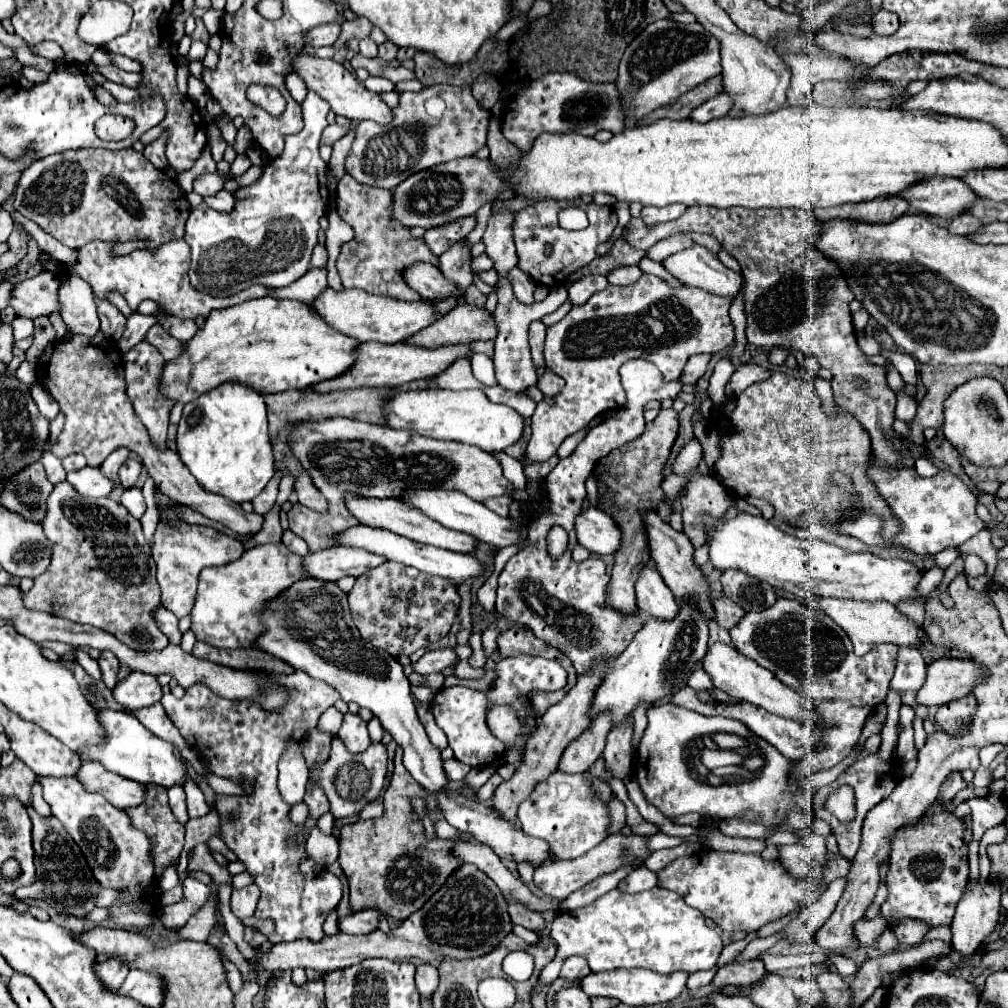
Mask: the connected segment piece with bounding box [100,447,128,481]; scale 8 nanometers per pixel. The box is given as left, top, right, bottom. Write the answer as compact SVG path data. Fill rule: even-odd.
M120 447L120 449L116 449L104 463L102 463L102 471L112 479L112 481L118 481L118 469L122 467L122 463L128 459L128 449L124 449L124 447Z

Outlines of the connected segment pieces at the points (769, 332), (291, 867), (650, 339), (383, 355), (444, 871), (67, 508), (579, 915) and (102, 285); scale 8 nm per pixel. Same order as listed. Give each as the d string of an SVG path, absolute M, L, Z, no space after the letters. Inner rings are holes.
M688 207L686 213L668 223L658 225L646 225L642 219L632 219L628 227L624 229L624 235L628 243L636 249L648 251L652 245L662 241L664 237L678 235L678 233L708 233L712 235L740 265L742 275L746 279L744 283L744 311L746 311L746 339L750 345L760 347L782 347L782 349L798 349L804 355L812 355L820 367L826 367L832 371L832 391L834 401L842 411L852 413L864 429L870 433L872 439L872 451L874 451L874 463L886 469L896 469L898 463L904 463L906 467L914 467L914 459L910 451L904 447L904 443L894 435L892 423L894 423L894 407L896 407L896 395L886 385L886 373L884 367L868 363L866 355L858 349L854 325L852 325L852 313L849 304L854 299L848 283L844 281L840 269L834 261L828 261L824 255L810 249L818 227L812 223L816 217L806 209L744 209L744 207L732 207L732 209L716 209L716 207ZM858 379L866 381L866 389L860 389L856 385Z
M294 671L292 675L266 673L266 677L288 689L288 701L274 711L262 709L260 701L254 699L224 699L204 683L196 683L186 689L182 699L166 693L162 697L162 705L182 737L196 745L204 759L210 761L214 775L234 779L248 789L248 795L244 797L216 795L214 809L222 819L224 843L246 865L246 871L262 889L254 915L258 919L274 921L276 929L274 935L268 937L270 943L276 945L296 939L318 943L324 937L322 925L326 917L342 899L342 883L334 873L326 871L308 857L304 843L288 845L288 839L300 835L304 825L290 821L290 805L280 797L276 787L276 765L288 741L302 739L308 729L314 729L320 715L340 699L340 693L328 683L312 679L304 671ZM240 777L244 781L240 781Z
M642 275L638 283L628 287L614 287L592 295L586 305L572 307L570 313L556 325L548 327L546 341L544 341L544 359L546 367L560 375L566 385L562 391L552 397L554 405L538 403L532 415L532 437L528 443L526 457L528 461L546 461L548 457L556 455L558 447L566 437L584 429L596 415L616 411L626 401L626 393L620 383L618 369L630 359L646 359L654 363L666 381L680 379L680 373L686 361L698 353L716 353L734 343L734 329L728 317L730 301L724 297L716 297L704 293L704 289L690 289L680 287L672 289L666 281L658 279L656 275Z
M376 341L362 343L356 349L356 363L352 371L344 373L336 381L324 381L324 385L316 385L312 389L348 389L348 387L364 387L364 385L382 385L382 387L398 387L418 379L430 379L446 371L456 359L468 359L472 353L470 343L456 343L456 345L440 345L434 349L424 349L420 345L408 343L394 343L384 345Z
M396 749L394 763L396 763L396 769L392 773L390 787L384 791L384 815L382 815L382 819L358 821L356 825L344 827L342 833L340 833L338 863L344 869L346 879L350 883L352 911L376 909L376 911L384 913L386 917L394 917L398 921L404 921L414 911L418 911L446 883L446 879L452 875L452 871L462 865L462 861L452 857L454 843L460 841L458 837L454 837L454 839L438 839L438 837L428 839L426 837L424 825L422 825L422 821L414 819L412 805L410 805L410 797L426 795L426 793L424 793L424 789L420 789L420 785L416 785L416 781L412 781L412 777L408 777L408 771L402 765L400 749Z
M62 481L48 497L48 517L42 521L46 539L52 545L52 559L48 569L34 579L34 587L22 593L24 607L32 611L46 611L56 617L92 625L112 633L118 641L134 651L160 651L168 645L168 637L158 629L154 611L160 607L160 587L156 581L156 563L152 561L150 545L142 535L142 525L124 509L122 503L100 497L94 503L80 499L76 489Z
M658 885L644 893L636 893L636 895L620 893L618 889L614 889L584 909L556 915L552 921L552 939L558 945L558 953L556 953L556 959L542 969L540 979L538 979L542 983L552 983L560 973L562 961L570 955L584 957L592 971L644 967L644 969L652 969L656 973L674 973L674 971L694 973L694 971L716 967L718 955L722 951L722 939L712 927L706 925L704 915L700 911L692 909L690 905L686 905L678 893L672 893Z
M184 239L170 241L168 245L162 245L160 249L156 249L156 253L146 253L146 249L138 249L124 257L112 257L110 255L112 247L114 247L114 243L108 245L106 241L92 241L92 243L84 245L84 249L78 251L78 255L80 255L78 263L74 267L66 267L64 273L80 275L94 289L94 295L100 299L106 299L108 291L122 293L122 297L128 301L132 311L136 311L142 301L152 299L168 315L176 315L180 319L196 319L196 317L208 317L208 313L214 309L226 309L236 303L244 303L248 299L258 299L258 297L270 295L270 287L264 287L264 285L250 285L242 293L236 293L236 295L230 295L224 299L214 299L206 293L196 291L188 281L190 247Z

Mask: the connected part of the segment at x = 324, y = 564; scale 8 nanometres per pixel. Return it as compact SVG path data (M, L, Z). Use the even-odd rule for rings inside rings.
M332 547L304 557L304 565L308 573L320 581L338 581L344 575L358 577L366 573L370 567L376 567L384 561L386 557L378 553L370 553L366 549L354 549L354 547Z

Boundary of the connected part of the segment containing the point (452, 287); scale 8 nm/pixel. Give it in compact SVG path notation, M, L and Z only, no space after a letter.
M416 263L414 267L404 271L404 279L412 285L424 299L446 299L460 297L456 283L448 281L442 271L428 263Z

